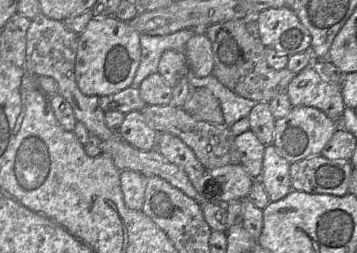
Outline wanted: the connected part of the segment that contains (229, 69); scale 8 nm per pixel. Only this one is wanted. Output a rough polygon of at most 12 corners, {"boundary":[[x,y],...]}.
{"boundary":[[233,19],[202,29],[212,74],[269,103],[297,73],[271,68],[265,46]]}

